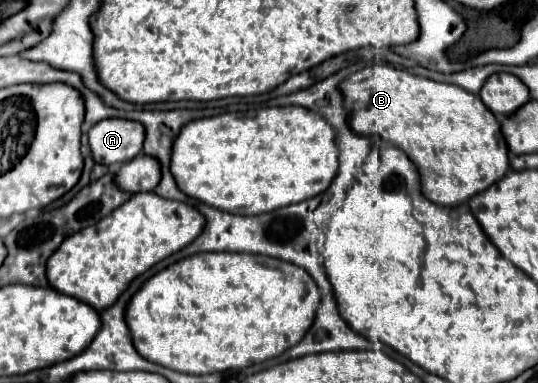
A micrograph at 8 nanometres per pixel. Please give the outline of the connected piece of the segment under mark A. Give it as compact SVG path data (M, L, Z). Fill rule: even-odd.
M107 118L89 130L89 146L95 162L121 164L143 152L145 126L125 118Z

